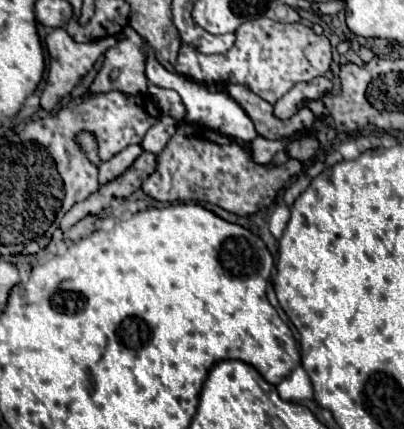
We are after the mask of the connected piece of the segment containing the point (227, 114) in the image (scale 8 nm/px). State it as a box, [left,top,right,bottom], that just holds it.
[146,53,258,141]

